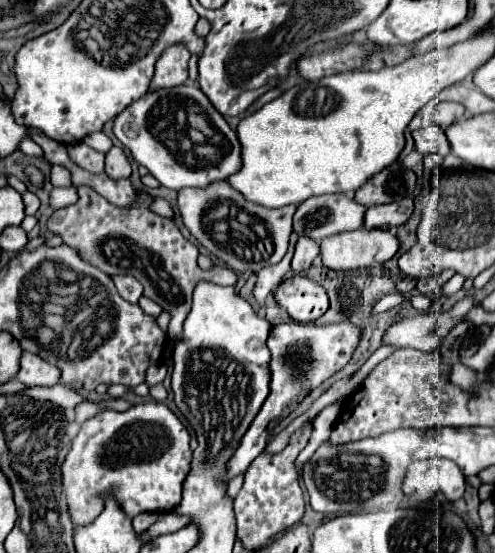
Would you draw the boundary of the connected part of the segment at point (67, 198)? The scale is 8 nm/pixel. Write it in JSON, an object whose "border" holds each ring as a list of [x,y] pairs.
{"border":[[[65,187],[65,189],[55,189],[49,193],[49,207],[51,209],[61,209],[77,201],[77,189],[75,187]]]}

